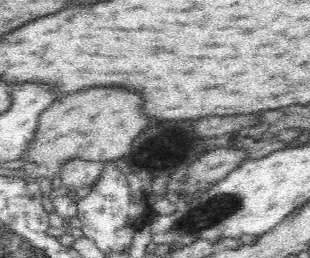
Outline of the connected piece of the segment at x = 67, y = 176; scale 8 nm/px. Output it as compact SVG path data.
M78 158L68 160L59 172L63 182L63 189L71 191L90 186L101 175L102 168L100 161L92 162Z

